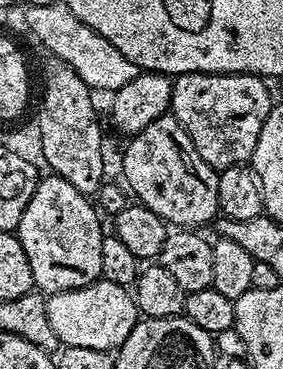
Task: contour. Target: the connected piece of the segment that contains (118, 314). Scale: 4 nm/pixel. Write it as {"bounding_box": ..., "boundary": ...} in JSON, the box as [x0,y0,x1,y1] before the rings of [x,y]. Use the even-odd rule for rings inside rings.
{"bounding_box":[45,278,139,352],"boundary":[[[104,278],[79,289],[50,295],[45,305],[51,330],[55,330],[57,335],[57,343],[65,348],[113,352],[120,348],[139,319],[132,291],[124,284],[116,284]]]}

